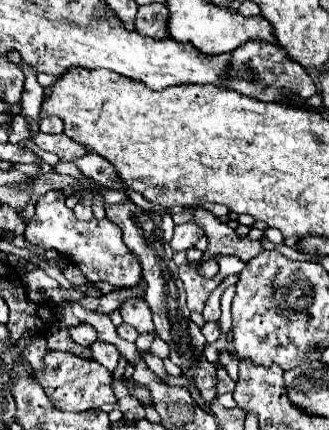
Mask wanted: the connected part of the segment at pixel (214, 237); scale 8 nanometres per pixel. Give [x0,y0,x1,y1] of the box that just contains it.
[189,208,264,268]

